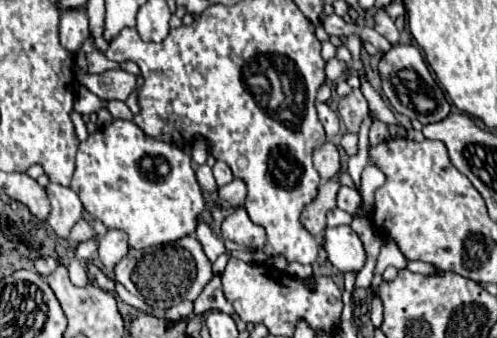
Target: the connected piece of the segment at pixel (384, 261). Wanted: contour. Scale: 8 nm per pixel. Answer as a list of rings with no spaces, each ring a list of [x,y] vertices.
[[[385,235],[383,245],[381,245],[381,253],[379,253],[379,259],[377,259],[375,273],[383,273],[389,265],[393,265],[397,269],[403,269],[407,265],[407,259],[403,257],[403,253],[395,245],[395,241],[389,235]]]

